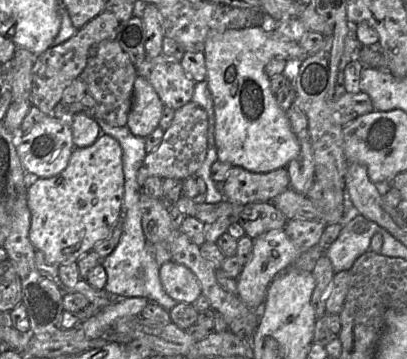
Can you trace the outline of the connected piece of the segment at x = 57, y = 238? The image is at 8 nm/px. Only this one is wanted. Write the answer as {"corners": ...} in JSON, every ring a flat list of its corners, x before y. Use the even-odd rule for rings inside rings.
{"corners":[[101,134,92,145,74,148,62,172,50,178,32,178,29,182,30,242,52,265,77,263,79,258,110,236,120,217,123,194,121,145,115,138]]}

